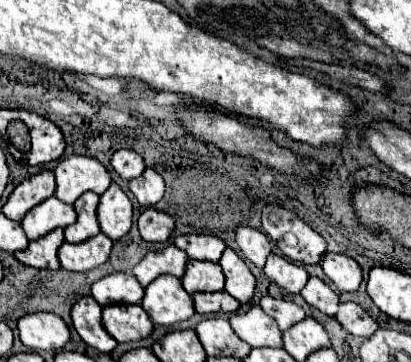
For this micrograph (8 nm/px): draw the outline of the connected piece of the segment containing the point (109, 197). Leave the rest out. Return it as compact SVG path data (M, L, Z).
M116 182L100 196L98 222L102 232L112 240L122 238L132 226L132 202Z

